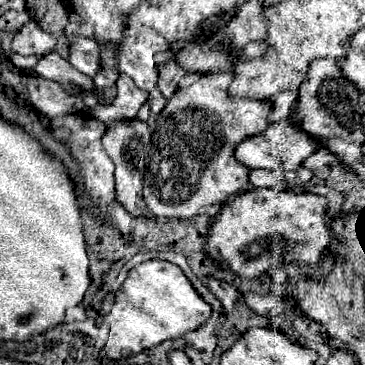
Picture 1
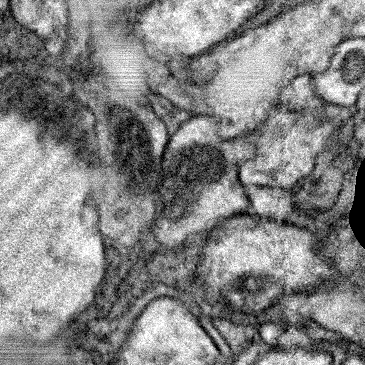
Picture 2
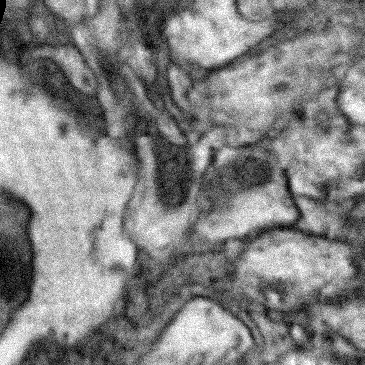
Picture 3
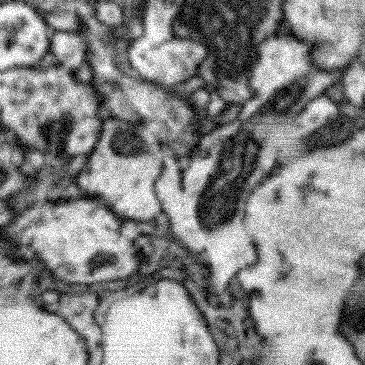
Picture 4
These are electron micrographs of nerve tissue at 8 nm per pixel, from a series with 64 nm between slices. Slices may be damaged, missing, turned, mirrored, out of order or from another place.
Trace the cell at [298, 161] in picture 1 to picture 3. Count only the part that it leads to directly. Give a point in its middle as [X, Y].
[304, 163]

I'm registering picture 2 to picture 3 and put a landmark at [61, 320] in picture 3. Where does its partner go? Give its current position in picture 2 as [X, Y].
[30, 313]

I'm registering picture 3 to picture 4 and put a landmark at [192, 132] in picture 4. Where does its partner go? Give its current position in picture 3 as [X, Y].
[185, 118]

